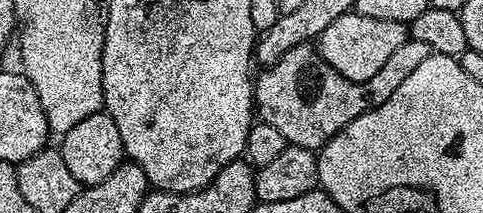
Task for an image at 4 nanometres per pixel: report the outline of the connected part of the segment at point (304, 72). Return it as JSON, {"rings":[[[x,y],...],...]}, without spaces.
{"rings":[[[409,38],[407,43],[394,49],[388,64],[377,75],[370,77],[370,81],[355,83],[342,77],[342,73],[335,71],[323,59],[315,46],[295,47],[281,57],[273,67],[261,70],[255,76],[254,107],[259,118],[265,123],[274,125],[274,129],[278,129],[282,137],[286,137],[288,144],[304,147],[307,151],[316,151],[325,147],[342,129],[346,129],[346,125],[350,125],[354,117],[362,117],[362,113],[370,109],[378,109],[378,105],[382,105],[382,101],[389,99],[398,90],[398,85],[402,85],[402,81],[406,81],[406,77],[410,77],[410,73],[414,73],[414,69],[418,69],[418,65],[422,65],[422,61],[426,61],[426,57],[430,54],[433,54],[430,45],[422,45],[422,41]]]}

